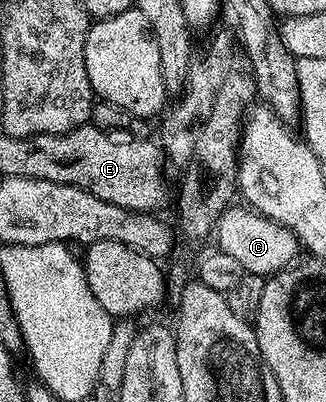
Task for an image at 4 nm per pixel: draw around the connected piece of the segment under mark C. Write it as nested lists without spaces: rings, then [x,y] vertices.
[[[248,206],[233,207],[226,207],[215,221],[216,247],[223,254],[231,254],[231,258],[236,258],[245,273],[268,278],[298,259],[299,245],[292,232],[287,231],[281,224],[260,216]]]

